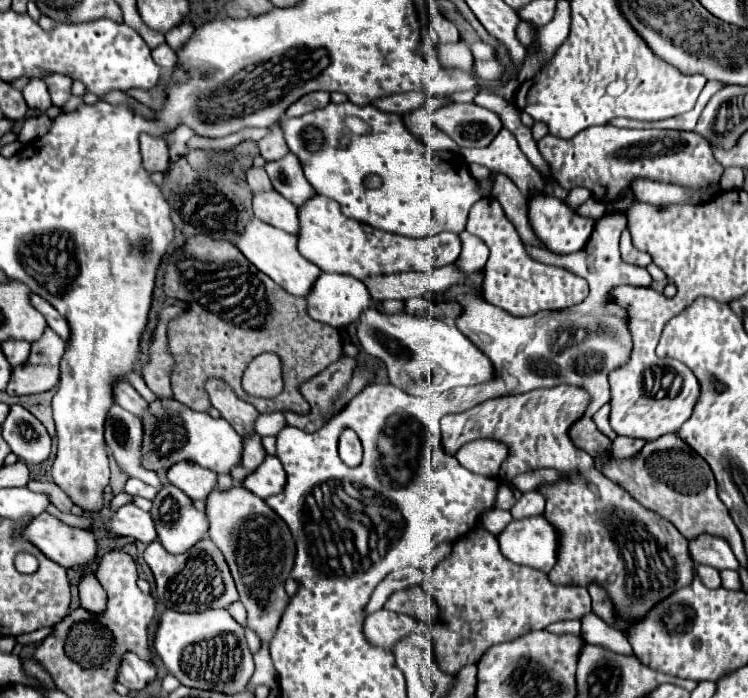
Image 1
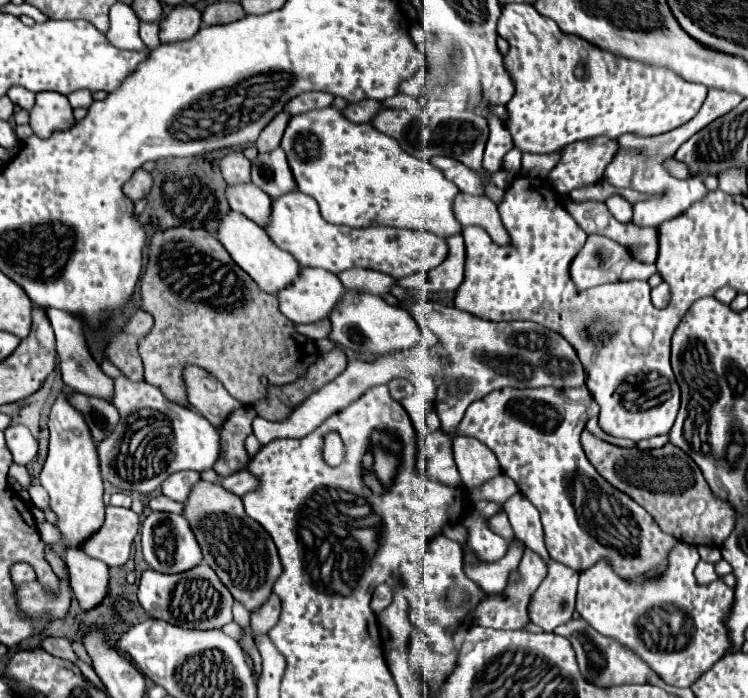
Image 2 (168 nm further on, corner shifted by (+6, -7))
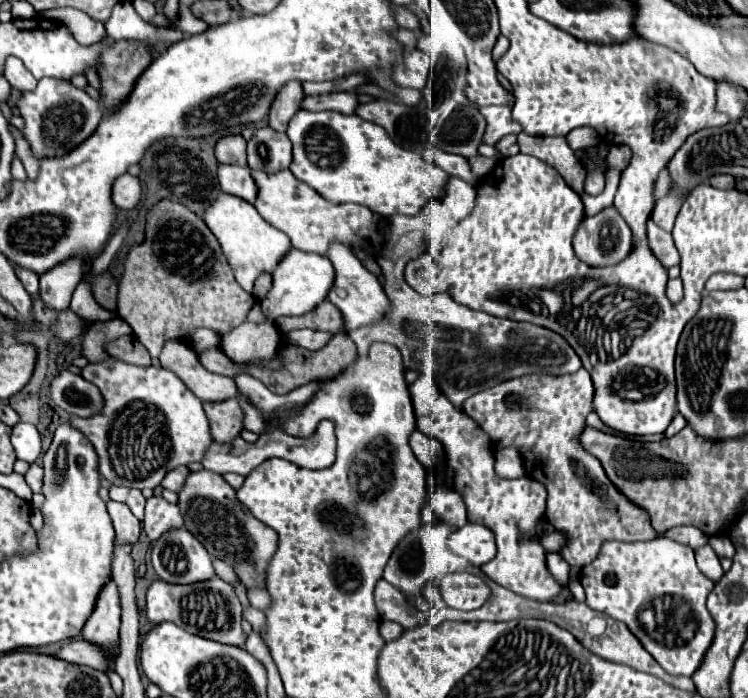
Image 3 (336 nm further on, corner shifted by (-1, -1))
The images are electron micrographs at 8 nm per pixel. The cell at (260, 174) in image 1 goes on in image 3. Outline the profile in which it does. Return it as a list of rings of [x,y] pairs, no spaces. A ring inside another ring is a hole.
[[[241,135],[223,137],[215,145],[215,155],[217,155],[219,163],[247,165],[247,141]]]

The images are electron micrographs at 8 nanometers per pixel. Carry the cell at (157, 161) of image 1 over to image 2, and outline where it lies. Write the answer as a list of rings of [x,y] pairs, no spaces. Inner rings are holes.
[[[138,169],[126,183],[124,183],[124,195],[128,199],[132,199],[132,203],[136,203],[138,199],[144,199],[150,193],[152,187],[152,177],[150,173]]]

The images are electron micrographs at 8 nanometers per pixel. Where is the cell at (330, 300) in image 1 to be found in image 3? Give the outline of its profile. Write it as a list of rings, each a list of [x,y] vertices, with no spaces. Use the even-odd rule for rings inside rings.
[[[293,249],[287,255],[287,261],[281,261],[277,269],[273,271],[273,289],[269,295],[261,301],[263,311],[271,319],[277,319],[279,315],[305,315],[311,309],[315,309],[321,301],[327,299],[331,287],[335,281],[335,269],[327,257],[319,257],[315,253],[303,253]]]

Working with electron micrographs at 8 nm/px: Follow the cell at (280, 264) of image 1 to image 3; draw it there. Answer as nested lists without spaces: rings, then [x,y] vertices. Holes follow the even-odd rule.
[[[225,193],[219,195],[207,207],[203,221],[219,239],[223,253],[231,261],[235,279],[239,281],[239,285],[243,285],[243,289],[249,289],[249,293],[253,291],[255,279],[261,273],[273,273],[275,267],[279,265],[279,261],[293,249],[291,241],[281,231],[277,231],[273,225],[269,225],[251,203],[241,201],[239,197],[229,197]]]

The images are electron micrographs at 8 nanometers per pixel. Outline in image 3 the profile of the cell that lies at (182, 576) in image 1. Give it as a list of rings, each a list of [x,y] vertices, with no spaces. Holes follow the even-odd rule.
[[[213,575],[207,581],[191,585],[175,585],[167,581],[153,581],[147,589],[147,617],[153,625],[161,621],[173,621],[193,635],[201,635],[213,641],[225,641],[235,645],[245,645],[245,633],[241,629],[241,603],[235,589],[225,583],[219,575]]]

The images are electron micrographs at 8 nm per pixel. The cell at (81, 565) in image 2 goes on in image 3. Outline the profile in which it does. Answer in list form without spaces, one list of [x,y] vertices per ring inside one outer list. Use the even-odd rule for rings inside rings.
[[[109,577],[97,595],[93,613],[85,621],[83,637],[91,643],[113,645],[119,641],[119,623],[121,623],[119,589],[113,577]]]

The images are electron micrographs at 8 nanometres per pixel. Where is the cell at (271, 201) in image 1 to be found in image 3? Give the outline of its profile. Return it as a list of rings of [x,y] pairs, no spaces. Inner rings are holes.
[[[219,165],[217,169],[219,185],[227,195],[241,197],[247,203],[255,203],[259,195],[259,187],[255,185],[255,179],[247,167],[237,165]]]

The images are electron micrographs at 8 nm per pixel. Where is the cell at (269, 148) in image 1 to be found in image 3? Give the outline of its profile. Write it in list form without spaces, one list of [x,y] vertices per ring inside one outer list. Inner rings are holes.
[[[299,81],[287,83],[279,91],[279,97],[275,97],[277,101],[273,103],[271,113],[269,113],[269,125],[273,129],[277,129],[279,133],[285,133],[291,117],[301,109],[303,97],[305,95],[303,95],[303,89],[301,89],[301,83]]]

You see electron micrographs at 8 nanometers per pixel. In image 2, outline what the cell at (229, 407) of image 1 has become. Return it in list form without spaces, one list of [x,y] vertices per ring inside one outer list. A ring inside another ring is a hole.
[[[196,365],[184,367],[182,379],[186,383],[188,403],[200,415],[204,415],[214,427],[220,427],[220,423],[224,423],[224,419],[234,409],[242,407],[242,403],[230,397],[230,393],[224,389],[224,385],[214,375],[210,375],[208,371]]]

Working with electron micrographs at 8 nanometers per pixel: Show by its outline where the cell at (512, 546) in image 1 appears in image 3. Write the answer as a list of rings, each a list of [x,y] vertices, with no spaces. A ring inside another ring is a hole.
[[[467,523],[449,535],[447,545],[453,553],[469,559],[473,565],[485,565],[497,553],[495,533],[483,523]]]

